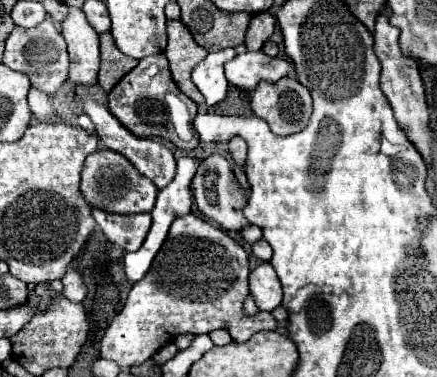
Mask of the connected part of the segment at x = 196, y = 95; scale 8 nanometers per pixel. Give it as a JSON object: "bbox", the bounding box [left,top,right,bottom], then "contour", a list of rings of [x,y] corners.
{"bbox":[164,19,208,105],"contour":[[[168,19],[166,25],[168,25],[168,47],[166,47],[164,55],[168,57],[172,79],[176,81],[178,89],[184,95],[188,95],[194,103],[204,105],[202,93],[192,83],[190,73],[208,55],[208,51],[194,41],[188,27],[182,25],[178,19],[176,21]]]}

